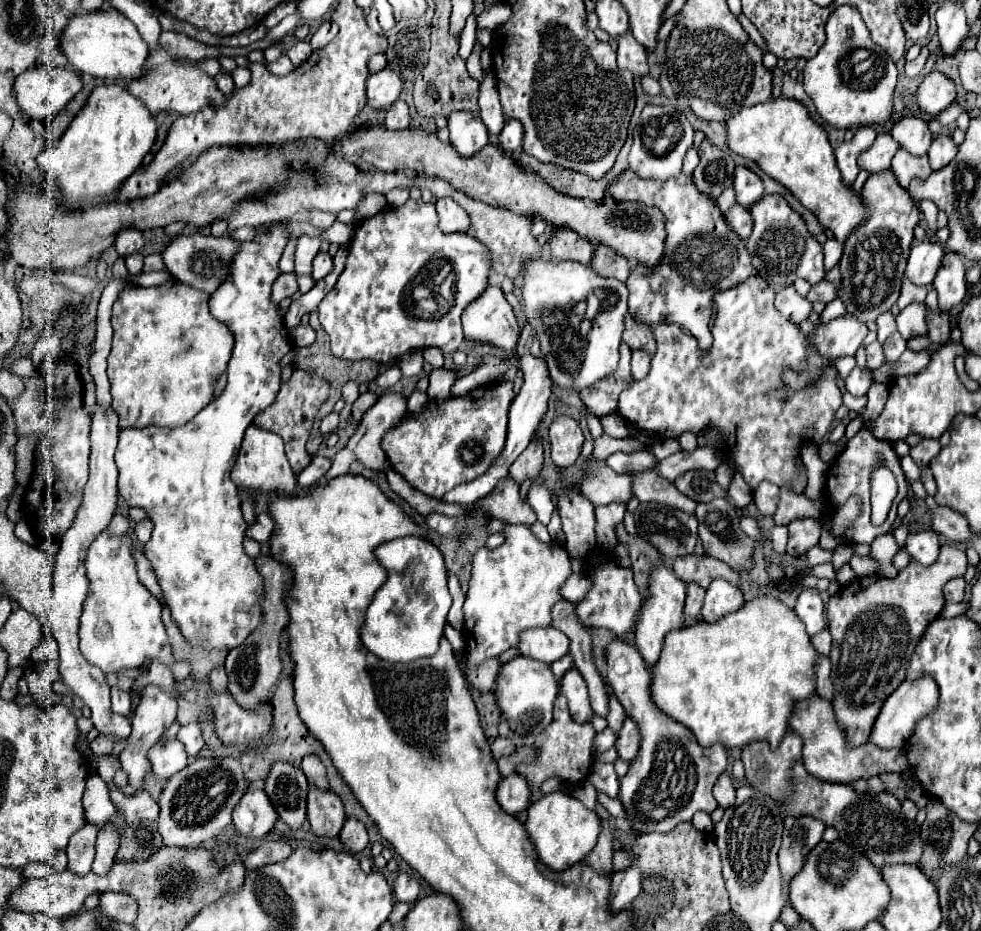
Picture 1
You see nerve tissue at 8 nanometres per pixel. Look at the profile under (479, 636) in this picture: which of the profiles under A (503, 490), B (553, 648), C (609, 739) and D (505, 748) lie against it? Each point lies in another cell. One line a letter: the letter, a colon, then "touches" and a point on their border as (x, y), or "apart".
A: touches (519, 523)
B: touches (529, 629)
C: apart
D: apart

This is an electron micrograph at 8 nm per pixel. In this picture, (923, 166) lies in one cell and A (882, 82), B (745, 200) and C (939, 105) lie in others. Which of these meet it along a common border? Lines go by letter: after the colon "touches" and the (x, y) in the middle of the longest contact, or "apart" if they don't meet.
A: apart
B: apart
C: apart

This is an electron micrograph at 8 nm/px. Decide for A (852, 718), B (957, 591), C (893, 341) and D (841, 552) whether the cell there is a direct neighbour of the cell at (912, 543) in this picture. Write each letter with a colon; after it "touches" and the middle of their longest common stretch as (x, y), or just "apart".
A: touches (930, 564)
B: apart
C: apart
D: apart

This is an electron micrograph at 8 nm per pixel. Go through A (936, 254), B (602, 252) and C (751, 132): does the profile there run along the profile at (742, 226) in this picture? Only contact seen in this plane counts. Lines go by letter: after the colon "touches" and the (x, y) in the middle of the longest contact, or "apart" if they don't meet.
A: apart
B: apart
C: apart

